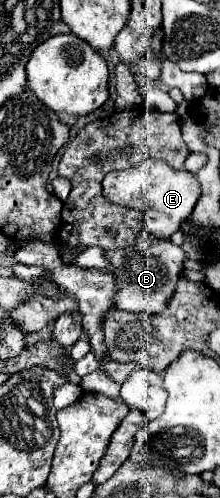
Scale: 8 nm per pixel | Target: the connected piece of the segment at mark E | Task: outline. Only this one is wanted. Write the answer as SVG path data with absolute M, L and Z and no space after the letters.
M147 158L129 170L109 172L103 178L102 187L105 196L113 202L127 208L139 208L145 216L145 228L153 236L165 240L171 238L171 234L177 232L179 226L191 216L193 206L201 196L201 184L195 174L187 170L175 170L159 158Z

